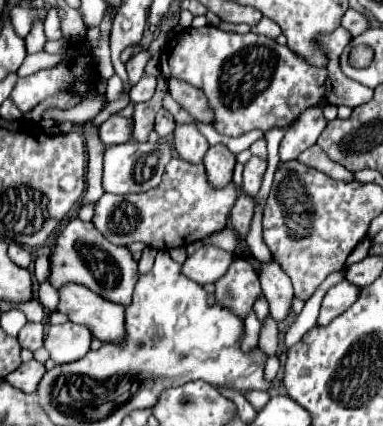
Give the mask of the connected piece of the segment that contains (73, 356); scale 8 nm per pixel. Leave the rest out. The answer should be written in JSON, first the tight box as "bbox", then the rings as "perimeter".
{"bbox":[43,321,91,363],"perimeter":[[[71,321],[49,327],[43,343],[43,347],[49,351],[55,363],[73,363],[85,357],[89,345],[91,345],[89,329]]]}

